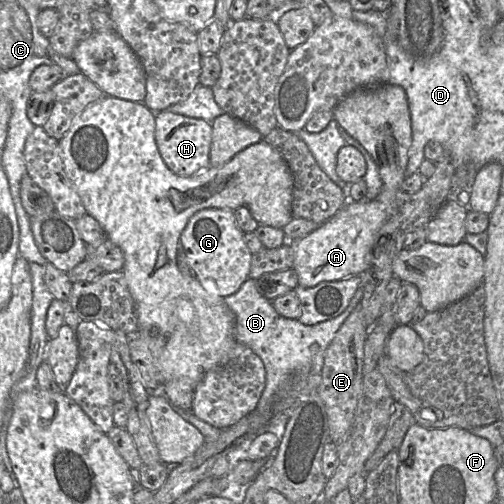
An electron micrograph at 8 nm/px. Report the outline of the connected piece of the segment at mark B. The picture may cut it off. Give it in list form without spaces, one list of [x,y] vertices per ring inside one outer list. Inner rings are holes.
[[[249,277],[237,292],[224,297],[235,317],[236,341],[250,348],[262,360],[265,368],[265,389],[253,412],[255,416],[263,418],[262,430],[268,429],[278,418],[288,419],[305,395],[318,392],[327,348],[363,295],[364,285],[361,282],[349,305],[340,315],[314,325],[305,325],[296,319],[280,316],[271,301],[259,293],[255,279]],[[295,373],[301,376],[300,380],[294,385],[287,384],[288,378]]]

